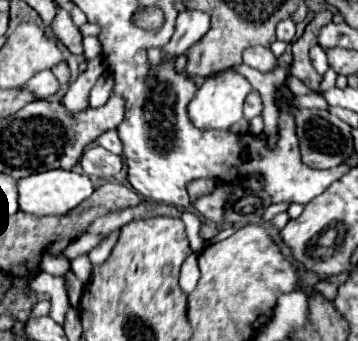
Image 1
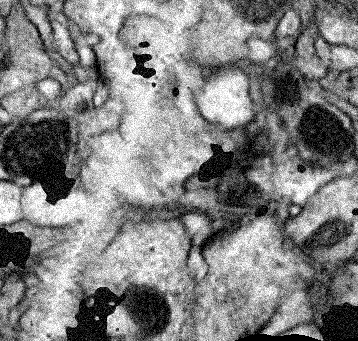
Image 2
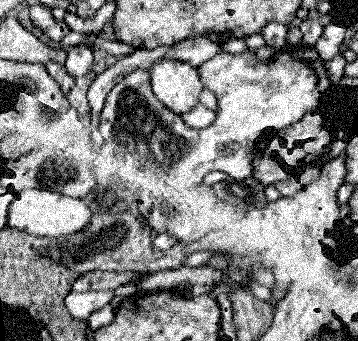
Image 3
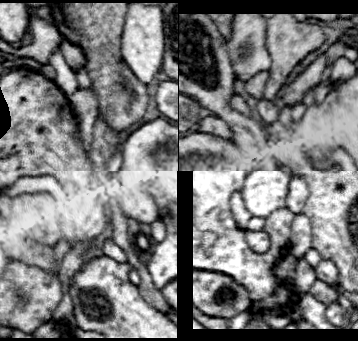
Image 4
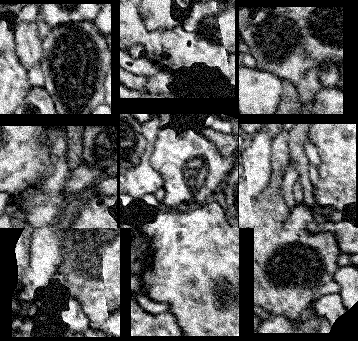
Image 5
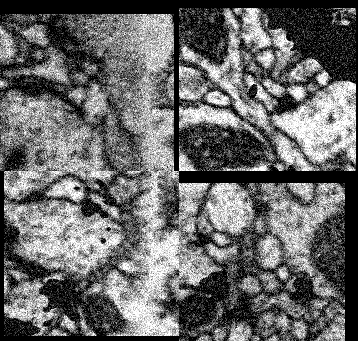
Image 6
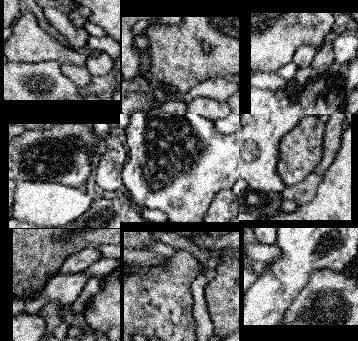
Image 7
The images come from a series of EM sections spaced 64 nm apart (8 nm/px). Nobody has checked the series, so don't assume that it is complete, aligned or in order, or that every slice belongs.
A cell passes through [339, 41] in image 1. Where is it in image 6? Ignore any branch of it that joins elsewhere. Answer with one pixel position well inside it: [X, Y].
[299, 330]

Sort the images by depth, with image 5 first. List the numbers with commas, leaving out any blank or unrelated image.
5, 2, 1, 6, 4, 7, 3

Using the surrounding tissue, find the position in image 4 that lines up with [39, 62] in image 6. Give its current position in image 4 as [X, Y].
[44, 43]

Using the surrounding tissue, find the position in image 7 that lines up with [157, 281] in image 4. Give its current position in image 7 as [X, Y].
[286, 187]

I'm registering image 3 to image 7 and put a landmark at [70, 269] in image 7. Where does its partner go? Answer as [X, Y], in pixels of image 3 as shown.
[79, 290]

